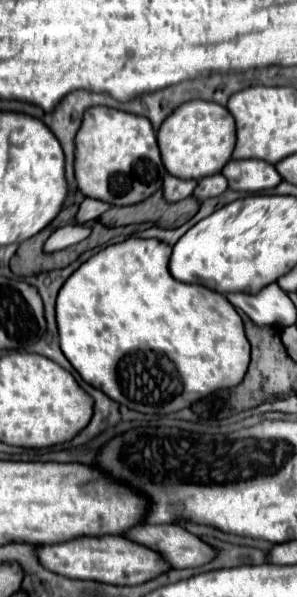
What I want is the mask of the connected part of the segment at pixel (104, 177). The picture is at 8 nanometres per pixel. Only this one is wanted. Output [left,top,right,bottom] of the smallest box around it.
[76,107,166,205]

